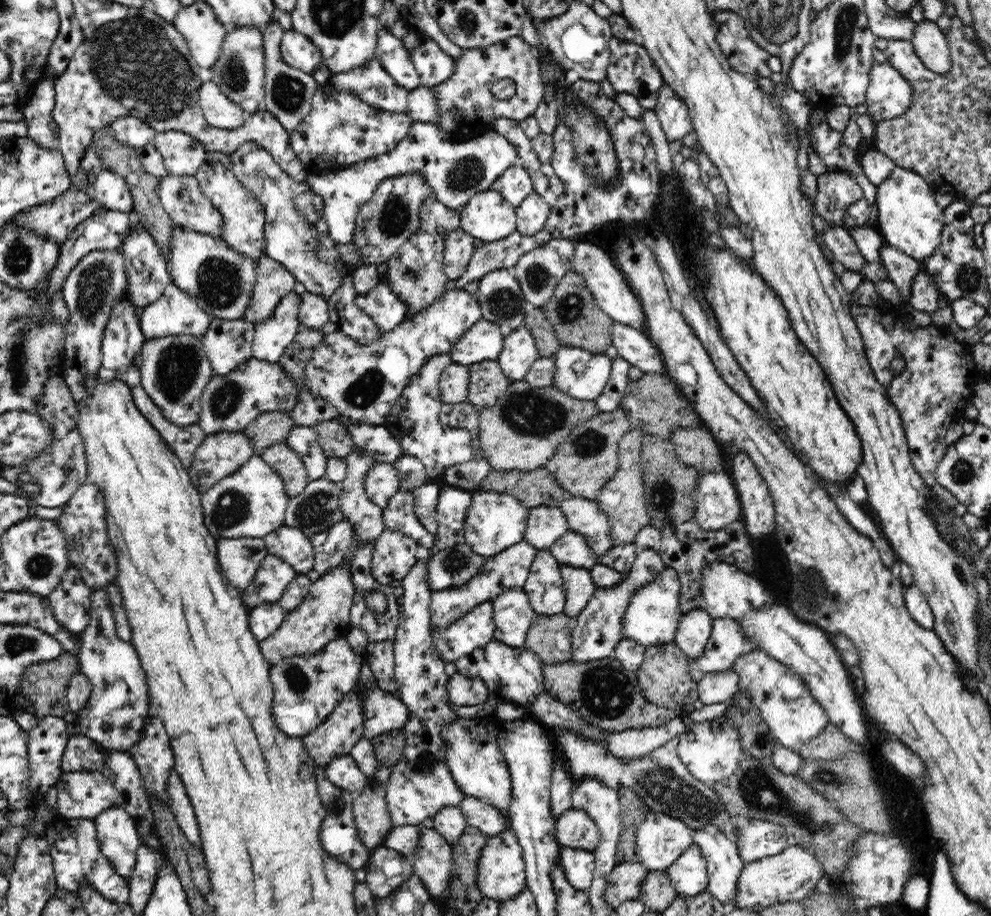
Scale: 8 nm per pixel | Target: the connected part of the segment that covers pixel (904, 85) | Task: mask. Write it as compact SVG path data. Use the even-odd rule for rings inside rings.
M874 63L870 69L870 82L866 91L867 113L874 114L876 121L894 120L902 116L910 108L915 98L914 89L911 84L890 63ZM874 106L882 108L880 112L872 110Z

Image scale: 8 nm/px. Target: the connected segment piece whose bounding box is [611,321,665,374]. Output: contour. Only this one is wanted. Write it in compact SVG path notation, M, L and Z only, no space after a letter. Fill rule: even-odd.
M615 321L611 341L618 350L618 356L632 367L639 368L644 373L665 374L662 354L645 333Z

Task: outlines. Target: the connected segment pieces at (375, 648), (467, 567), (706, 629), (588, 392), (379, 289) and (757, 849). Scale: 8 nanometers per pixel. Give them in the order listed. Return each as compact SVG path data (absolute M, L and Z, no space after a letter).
M394 641L368 642L362 655L364 662L372 669L379 688L396 695L398 683L395 677Z
M465 542L435 550L430 557L427 581L433 591L465 585L481 571L487 557L476 554Z
M704 609L692 610L679 620L674 643L689 660L703 655L711 635L713 620Z
M561 347L553 357L555 365L554 387L574 399L596 401L604 391L611 373L612 359L605 354L587 352L577 347Z
M383 281L370 292L357 294L354 302L373 319L380 333L394 331L405 320L406 304Z
M747 820L736 842L739 856L748 863L774 856L789 846L786 836L782 826L762 820Z

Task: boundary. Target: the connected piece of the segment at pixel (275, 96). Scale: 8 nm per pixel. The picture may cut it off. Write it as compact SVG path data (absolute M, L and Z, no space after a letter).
M277 15L272 16L272 20L268 22L266 28L262 29L263 34L263 49L264 49L264 96L263 109L268 111L271 116L274 116L279 124L282 124L282 130L291 135L300 124L310 114L312 108L312 96L317 88L316 81L312 75L302 72L296 68L289 67L286 63L280 61L280 51L278 44L285 30L280 25Z

